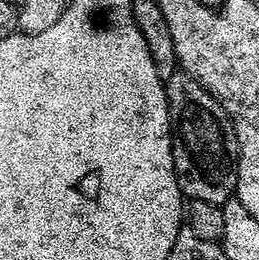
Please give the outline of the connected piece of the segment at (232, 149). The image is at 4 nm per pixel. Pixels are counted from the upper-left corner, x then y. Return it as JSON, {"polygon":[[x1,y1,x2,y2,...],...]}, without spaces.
{"polygon":[[175,70,165,83,178,186,187,199,208,200,208,204,221,207,235,197,238,188,238,141,234,126,221,104,185,70]]}

